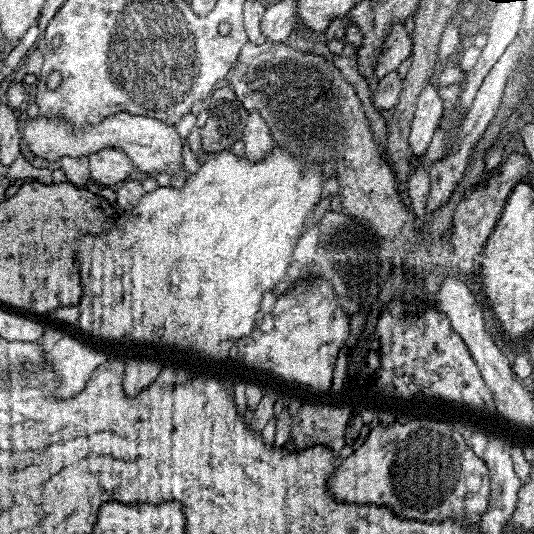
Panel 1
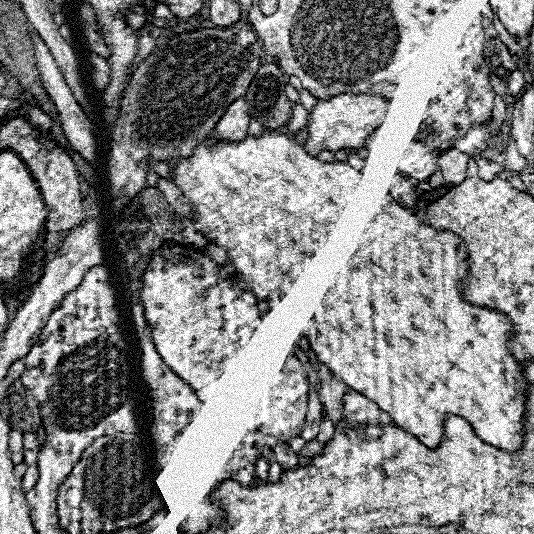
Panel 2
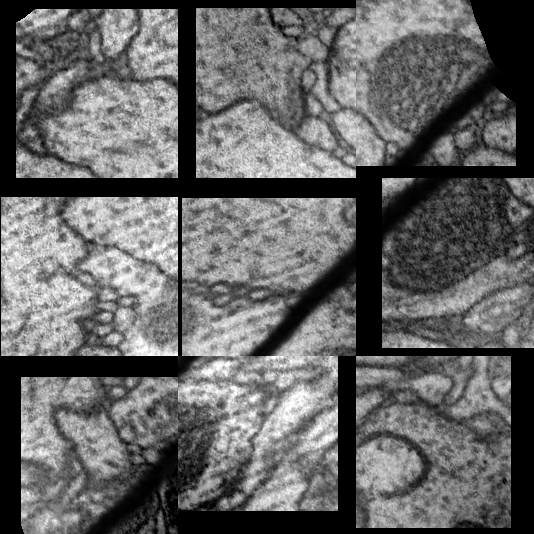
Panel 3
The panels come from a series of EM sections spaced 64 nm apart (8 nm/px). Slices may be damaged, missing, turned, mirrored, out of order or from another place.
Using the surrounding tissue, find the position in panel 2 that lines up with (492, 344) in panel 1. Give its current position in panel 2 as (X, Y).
(35, 295)

